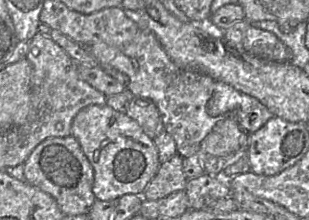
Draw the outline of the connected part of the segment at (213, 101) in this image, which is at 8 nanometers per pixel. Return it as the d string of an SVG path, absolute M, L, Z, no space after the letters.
M215 81L214 92L206 109L212 117L233 113L242 130L248 134L258 131L274 117L256 98L221 81Z

